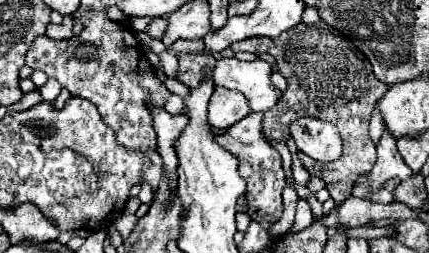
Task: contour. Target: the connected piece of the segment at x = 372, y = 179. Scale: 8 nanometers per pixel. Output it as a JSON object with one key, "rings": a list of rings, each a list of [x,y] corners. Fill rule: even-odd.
{"rings":[[[383,134],[381,142],[377,146],[377,162],[375,162],[373,170],[369,172],[367,180],[353,190],[353,196],[369,200],[375,192],[379,192],[383,188],[383,184],[389,178],[395,178],[395,176],[405,180],[411,176],[411,168],[399,156],[395,138],[389,138],[389,134]]]}

